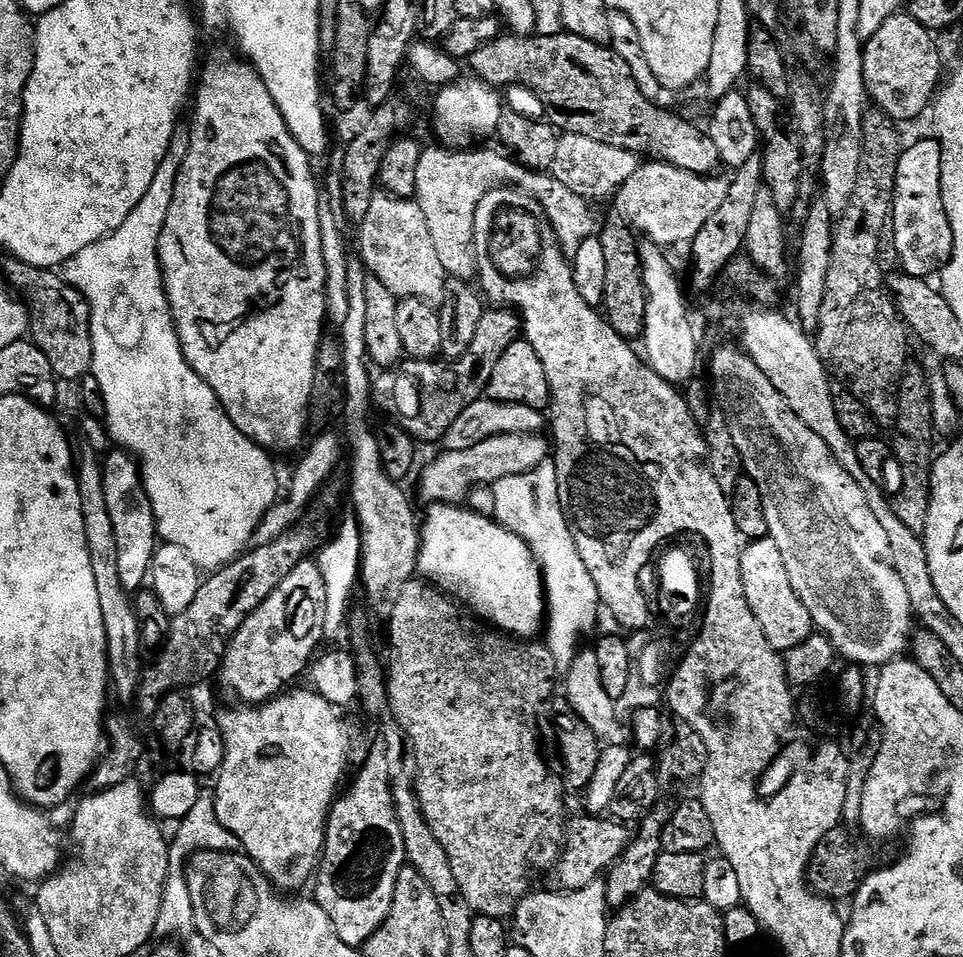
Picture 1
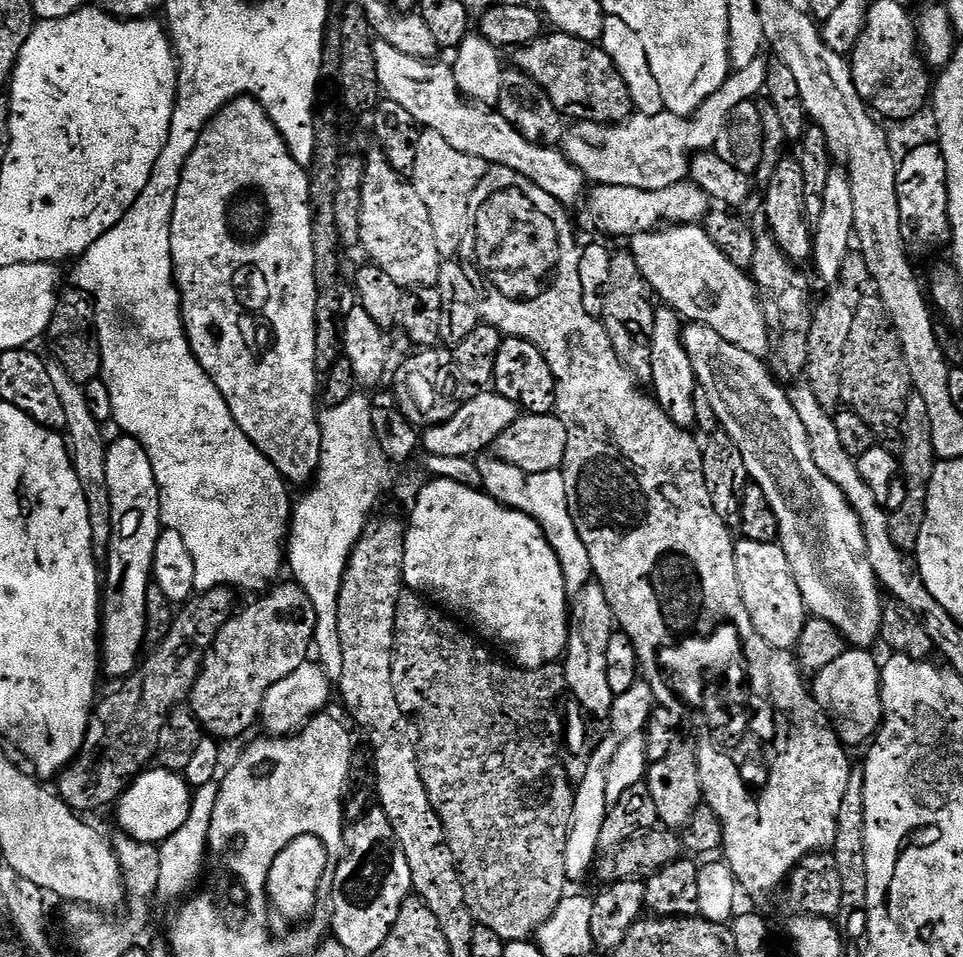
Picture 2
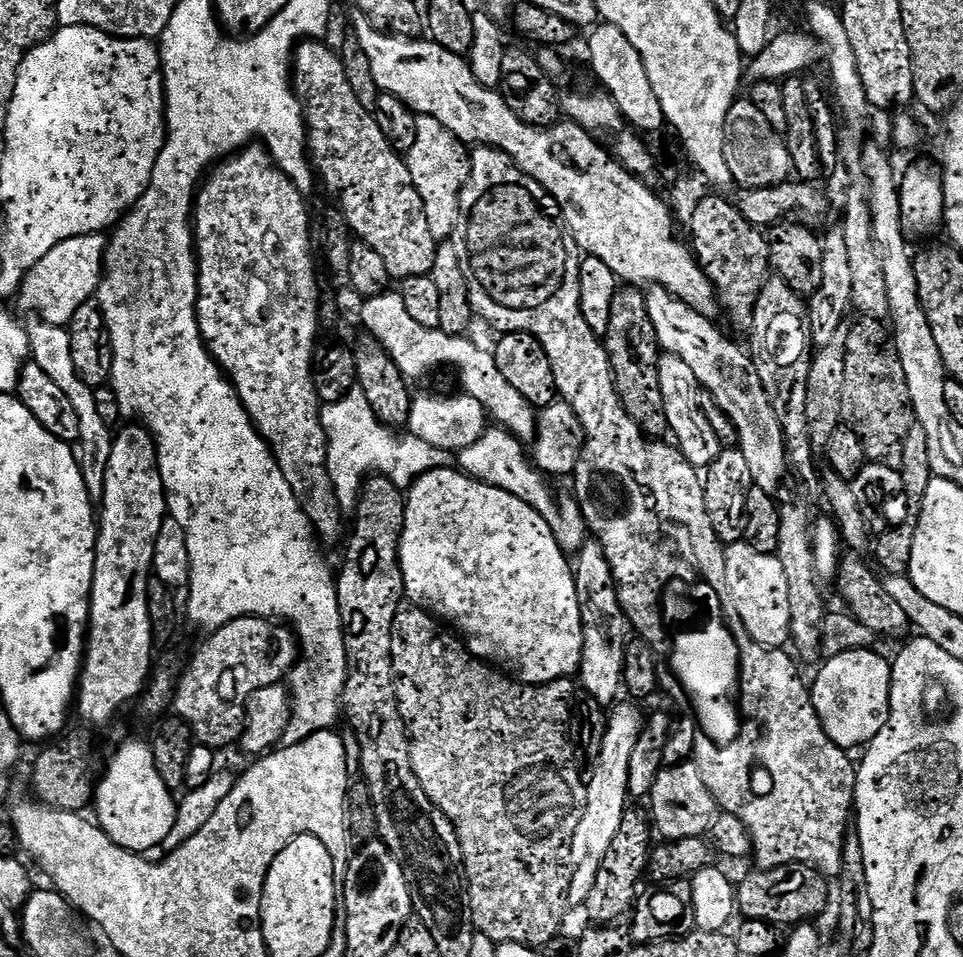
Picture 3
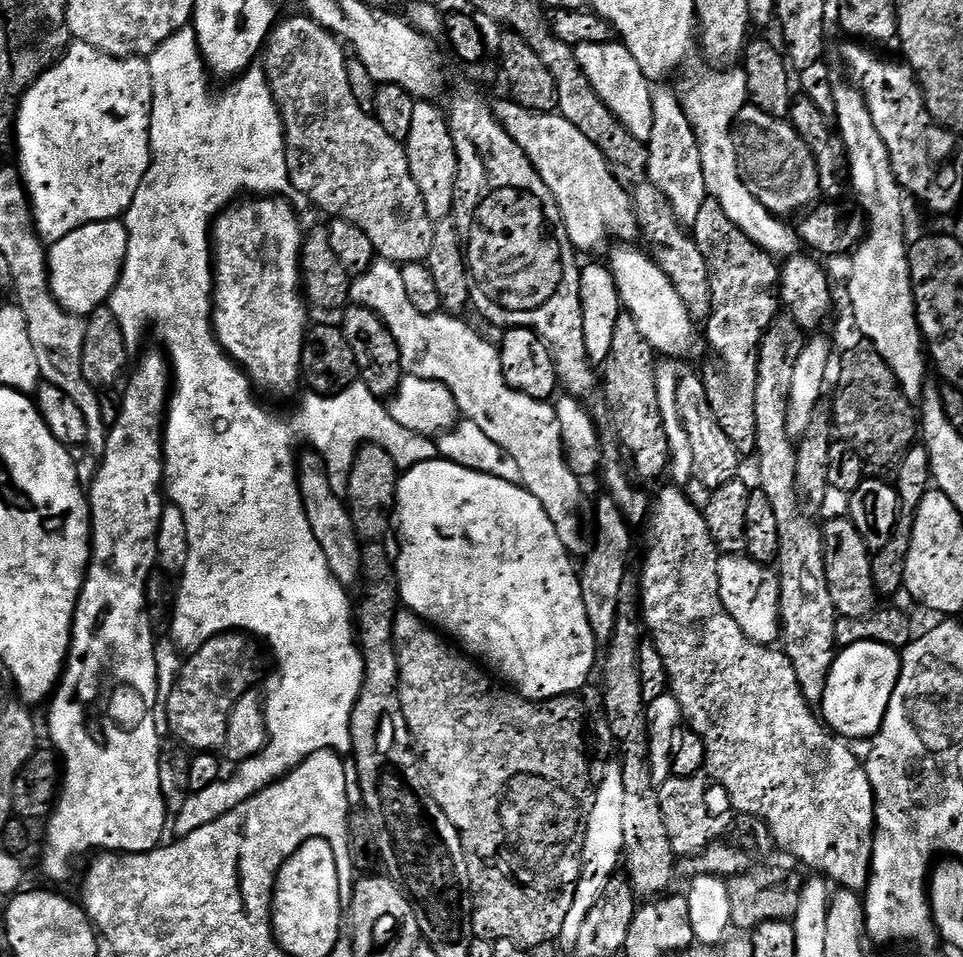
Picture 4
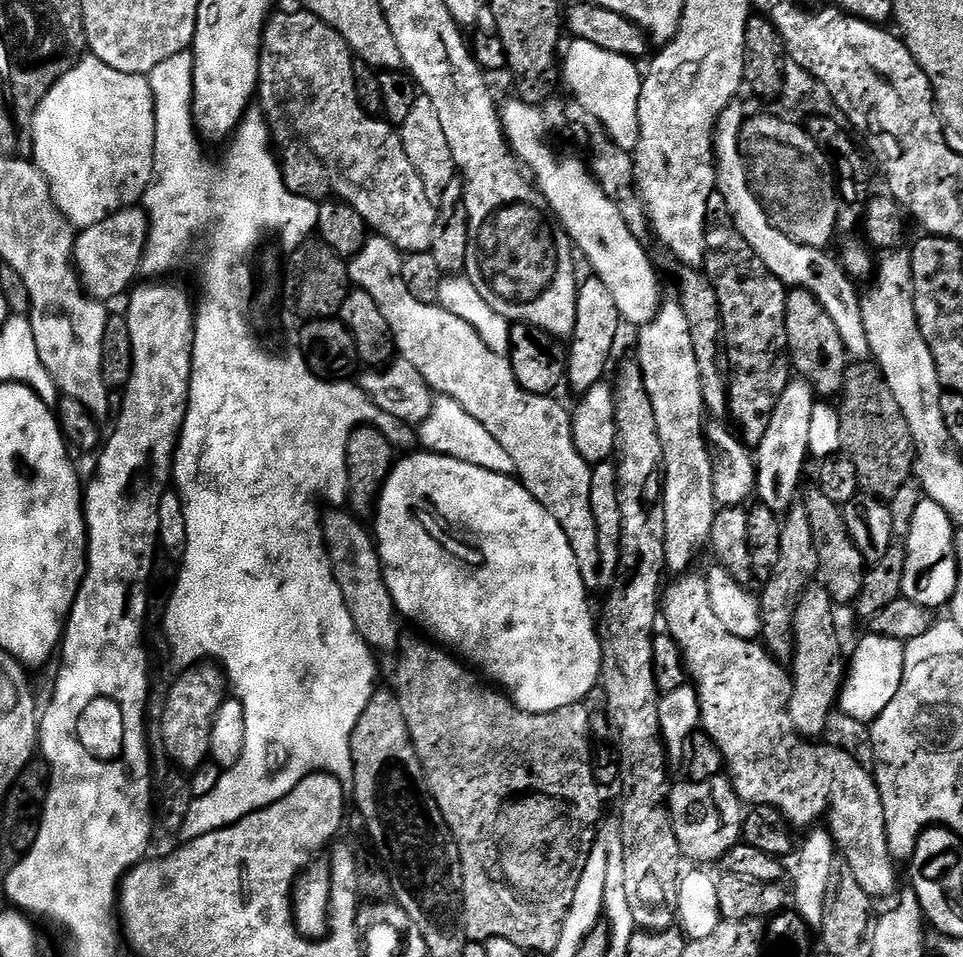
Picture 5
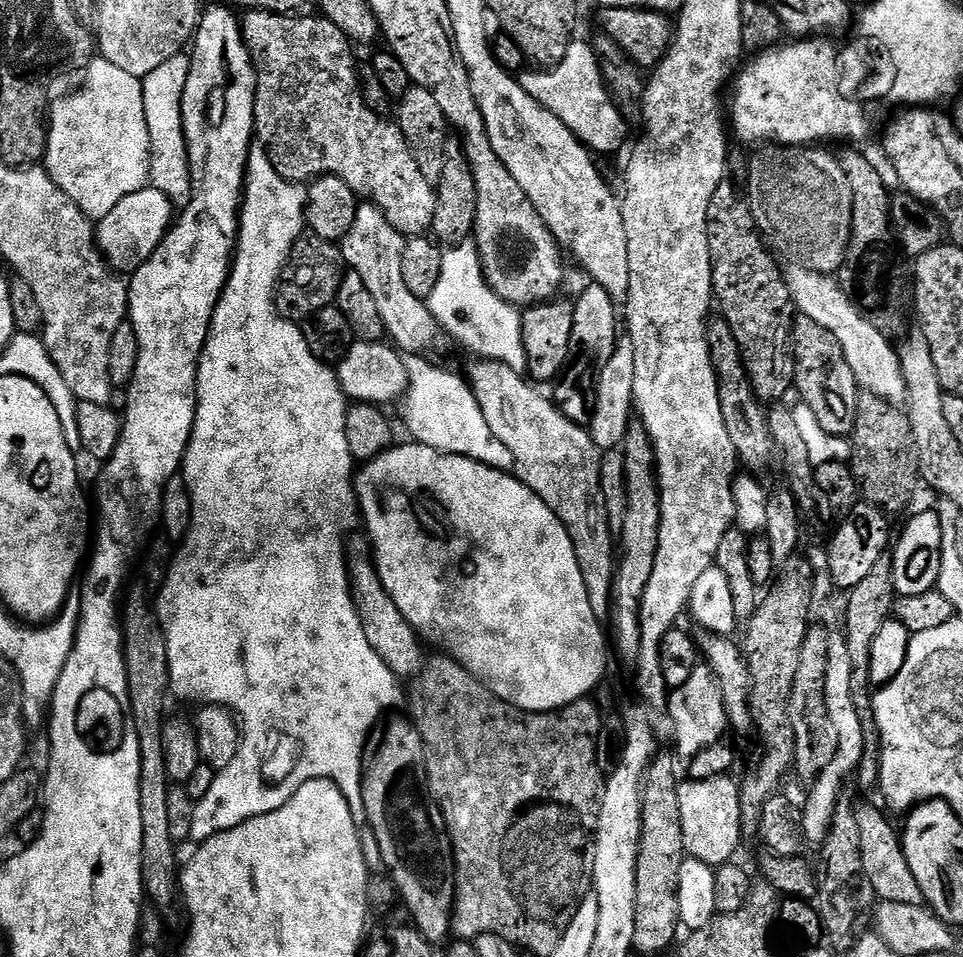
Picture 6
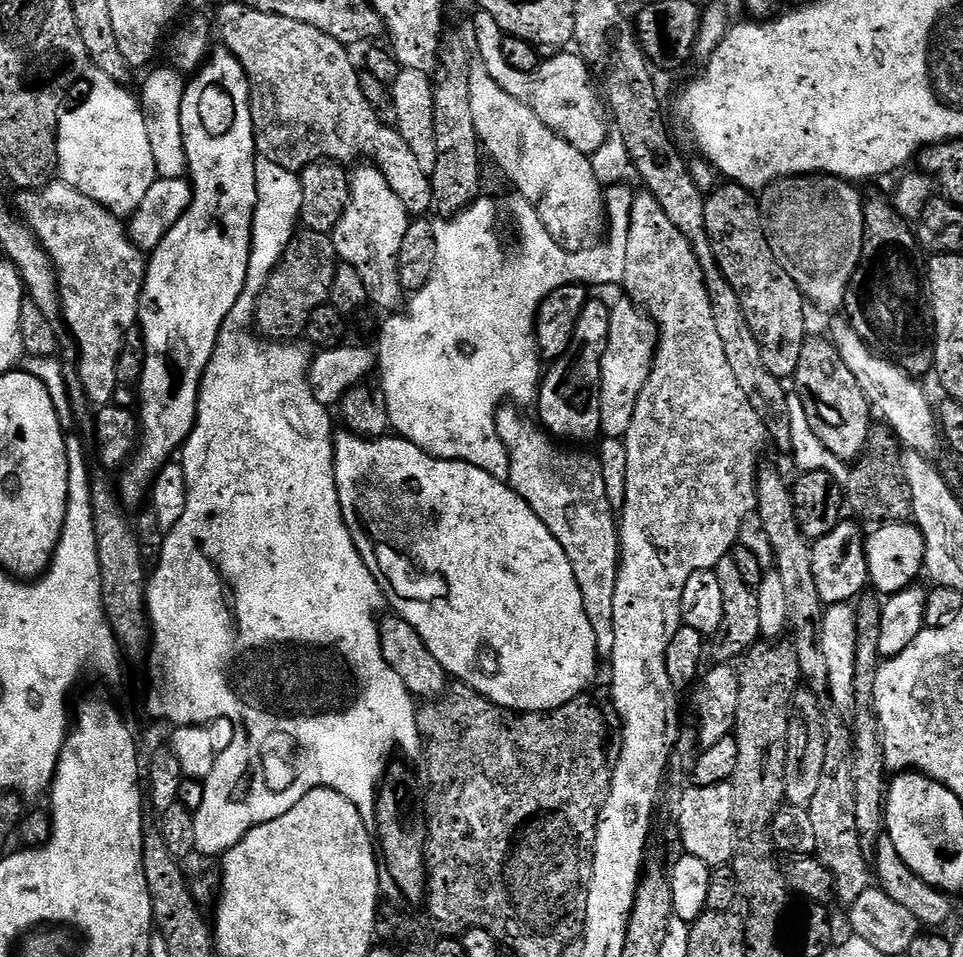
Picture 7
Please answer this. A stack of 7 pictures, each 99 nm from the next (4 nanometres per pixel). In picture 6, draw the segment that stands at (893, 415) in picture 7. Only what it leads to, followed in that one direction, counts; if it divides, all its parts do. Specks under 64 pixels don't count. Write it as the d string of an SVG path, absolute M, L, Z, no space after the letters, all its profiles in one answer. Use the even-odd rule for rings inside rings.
M799 266L789 269L784 272L784 281L788 283L797 313L814 318L818 326L826 326L826 330L838 338L838 346L842 346L842 354L846 354L850 370L854 370L857 385L867 395L882 398L887 404L903 405L908 399L907 386L903 380L899 351L894 346L892 349L893 341L868 321L868 317L852 303L852 299L840 289L839 283L831 275L809 272L807 268Z

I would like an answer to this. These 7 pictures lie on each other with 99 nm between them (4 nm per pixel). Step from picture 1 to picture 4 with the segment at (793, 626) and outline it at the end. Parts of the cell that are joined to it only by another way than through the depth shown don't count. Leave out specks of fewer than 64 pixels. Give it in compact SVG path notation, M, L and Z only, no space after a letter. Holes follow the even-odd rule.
M724 554L717 559L716 573L718 574L718 594L722 598L722 606L738 622L742 634L746 634L748 640L756 644L772 646L781 639L780 630L780 577L767 564L759 564L747 554Z

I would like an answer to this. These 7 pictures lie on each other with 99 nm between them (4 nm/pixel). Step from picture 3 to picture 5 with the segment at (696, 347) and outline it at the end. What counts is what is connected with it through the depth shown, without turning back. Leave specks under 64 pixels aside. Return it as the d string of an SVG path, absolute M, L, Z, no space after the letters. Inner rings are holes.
M523 98L508 100L505 104L503 101L500 121L512 153L552 207L552 213L572 239L579 255L584 255L592 267L591 271L602 282L606 282L618 305L621 321L628 323L629 320L635 326L648 324L660 309L662 295L660 296L660 280L656 277L656 268L644 249L645 245L634 238L634 234L630 234L626 218L622 218L618 206L614 206L614 202L606 198L589 165L583 159L580 161L572 156L559 156L544 141L548 136L548 124L540 111L539 107L527 104Z

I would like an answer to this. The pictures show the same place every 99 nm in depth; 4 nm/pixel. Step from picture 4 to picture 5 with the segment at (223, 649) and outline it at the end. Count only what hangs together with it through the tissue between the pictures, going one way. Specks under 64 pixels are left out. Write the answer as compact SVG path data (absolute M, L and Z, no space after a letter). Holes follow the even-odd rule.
M204 662L179 673L180 677L172 684L168 697L164 700L164 713L160 716L160 736L164 739L164 748L180 770L191 770L205 763L210 756L210 730L222 702L226 699L226 677L219 667L212 662Z

